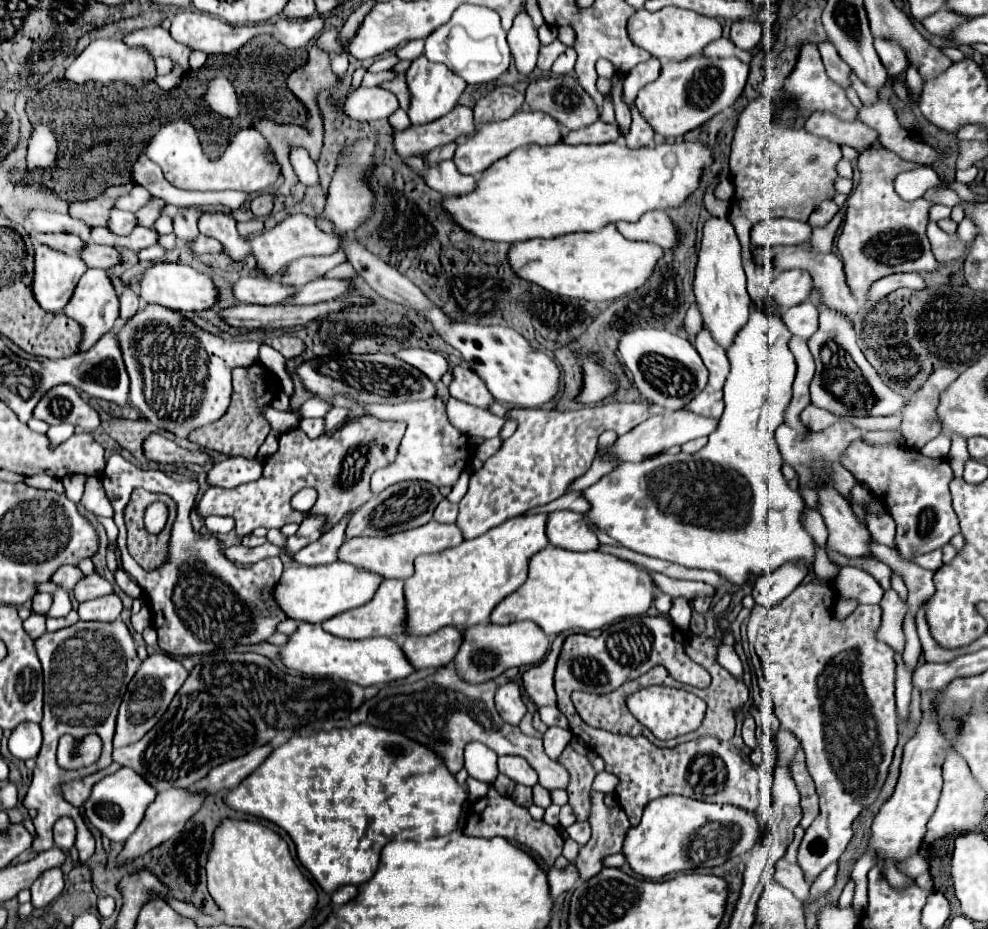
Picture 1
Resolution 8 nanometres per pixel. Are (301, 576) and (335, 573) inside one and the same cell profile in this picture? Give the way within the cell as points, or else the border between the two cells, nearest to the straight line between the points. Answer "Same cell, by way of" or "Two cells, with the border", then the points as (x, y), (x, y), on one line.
Same cell, by way of (319, 582)

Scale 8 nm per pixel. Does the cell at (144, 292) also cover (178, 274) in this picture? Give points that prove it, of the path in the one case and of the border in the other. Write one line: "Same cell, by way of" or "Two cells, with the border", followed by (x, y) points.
Same cell, by way of (163, 292)

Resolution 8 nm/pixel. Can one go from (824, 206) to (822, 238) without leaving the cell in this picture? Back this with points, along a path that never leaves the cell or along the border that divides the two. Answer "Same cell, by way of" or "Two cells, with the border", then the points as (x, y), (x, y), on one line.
Two cells, with the border (812, 226), (822, 227), (828, 225), (829, 222), (835, 217), (835, 215), (839, 211), (841, 211)

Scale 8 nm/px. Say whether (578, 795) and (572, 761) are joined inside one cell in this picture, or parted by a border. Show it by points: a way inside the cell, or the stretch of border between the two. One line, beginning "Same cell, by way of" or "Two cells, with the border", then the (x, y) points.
Same cell, by way of (581, 786), (581, 777)

